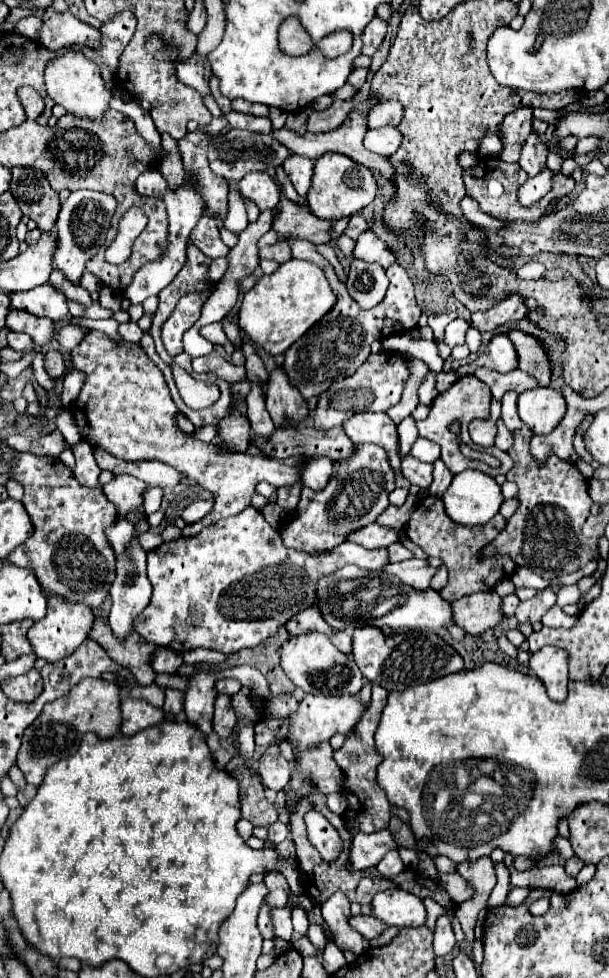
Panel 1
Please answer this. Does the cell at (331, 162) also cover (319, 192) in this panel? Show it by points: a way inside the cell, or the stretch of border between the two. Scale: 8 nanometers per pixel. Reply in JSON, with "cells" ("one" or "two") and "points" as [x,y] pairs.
{"cells":"one","points":[[320,177]]}

